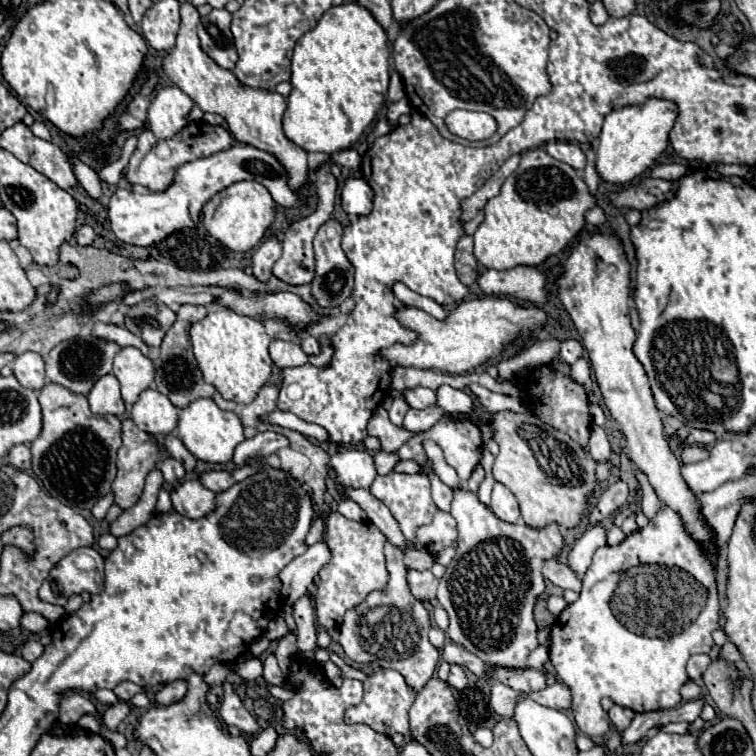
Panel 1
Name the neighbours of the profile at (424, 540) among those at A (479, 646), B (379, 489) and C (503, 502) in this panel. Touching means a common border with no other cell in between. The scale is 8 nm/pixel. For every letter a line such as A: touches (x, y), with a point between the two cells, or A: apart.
A: touches (456, 526)
B: touches (423, 524)
C: apart

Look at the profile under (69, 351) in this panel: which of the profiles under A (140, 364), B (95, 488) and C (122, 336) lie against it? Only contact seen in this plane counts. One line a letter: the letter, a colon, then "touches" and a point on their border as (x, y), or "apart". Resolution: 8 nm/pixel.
A: touches (113, 360)
B: touches (66, 388)
C: touches (107, 340)

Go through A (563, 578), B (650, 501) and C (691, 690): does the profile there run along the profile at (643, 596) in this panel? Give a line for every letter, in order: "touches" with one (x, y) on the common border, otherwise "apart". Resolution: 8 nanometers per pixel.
A: touches (581, 585)
B: touches (656, 512)
C: touches (680, 689)

